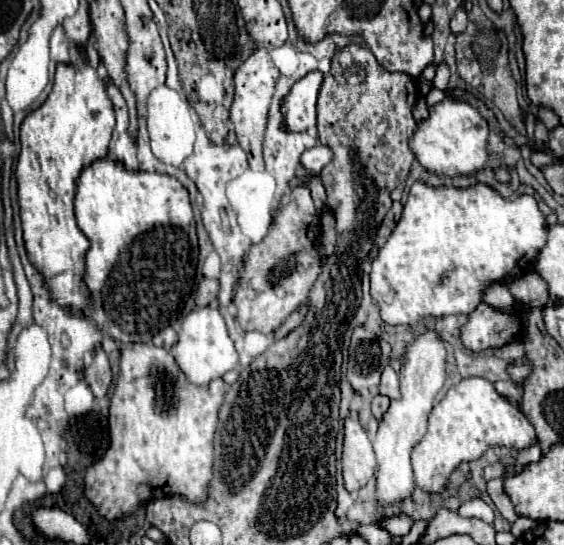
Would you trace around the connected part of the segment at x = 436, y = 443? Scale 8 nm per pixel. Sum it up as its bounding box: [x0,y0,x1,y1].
[412,377,536,493]

